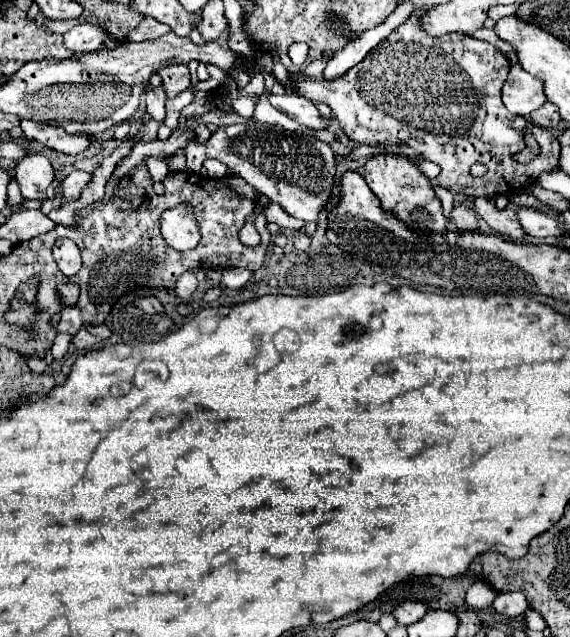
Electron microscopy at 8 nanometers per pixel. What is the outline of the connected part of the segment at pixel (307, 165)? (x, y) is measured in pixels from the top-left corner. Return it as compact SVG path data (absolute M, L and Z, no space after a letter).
M233 124L219 126L211 132L207 144L191 138L183 152L187 156L187 170L199 172L207 158L217 158L231 172L245 178L253 188L257 188L271 202L279 204L285 212L305 222L317 222L319 212L331 198L335 184L337 158L329 144L317 140L313 134L289 132L279 126L267 124Z

